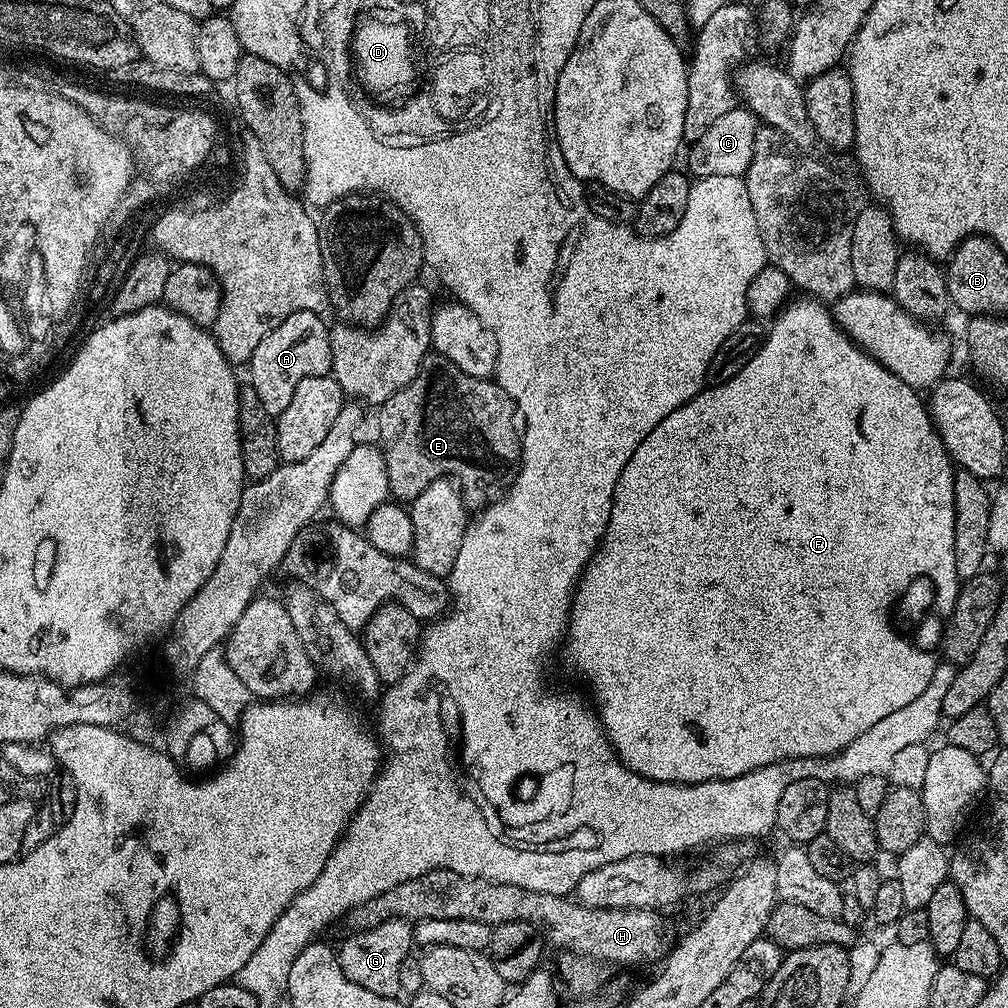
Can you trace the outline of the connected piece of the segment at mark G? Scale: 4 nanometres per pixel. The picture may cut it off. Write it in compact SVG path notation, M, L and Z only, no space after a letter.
M390 919L363 930L356 930L353 936L348 936L338 944L338 959L346 978L366 990L379 996L399 997L402 985L398 982L398 970L401 968L402 958L406 958L414 948L414 928L406 919Z

